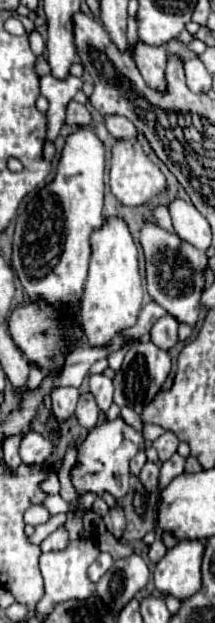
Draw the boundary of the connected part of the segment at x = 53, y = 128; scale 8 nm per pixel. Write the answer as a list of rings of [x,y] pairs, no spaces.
[[[50,74],[40,78],[40,94],[48,98],[50,106],[46,112],[48,118],[48,140],[54,142],[60,128],[64,126],[66,106],[74,98],[74,94],[82,88],[83,81],[76,76],[66,76],[64,80],[58,80]]]

